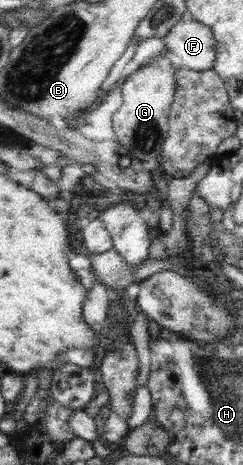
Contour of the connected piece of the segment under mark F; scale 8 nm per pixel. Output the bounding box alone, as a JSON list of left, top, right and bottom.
[166,21,218,71]

